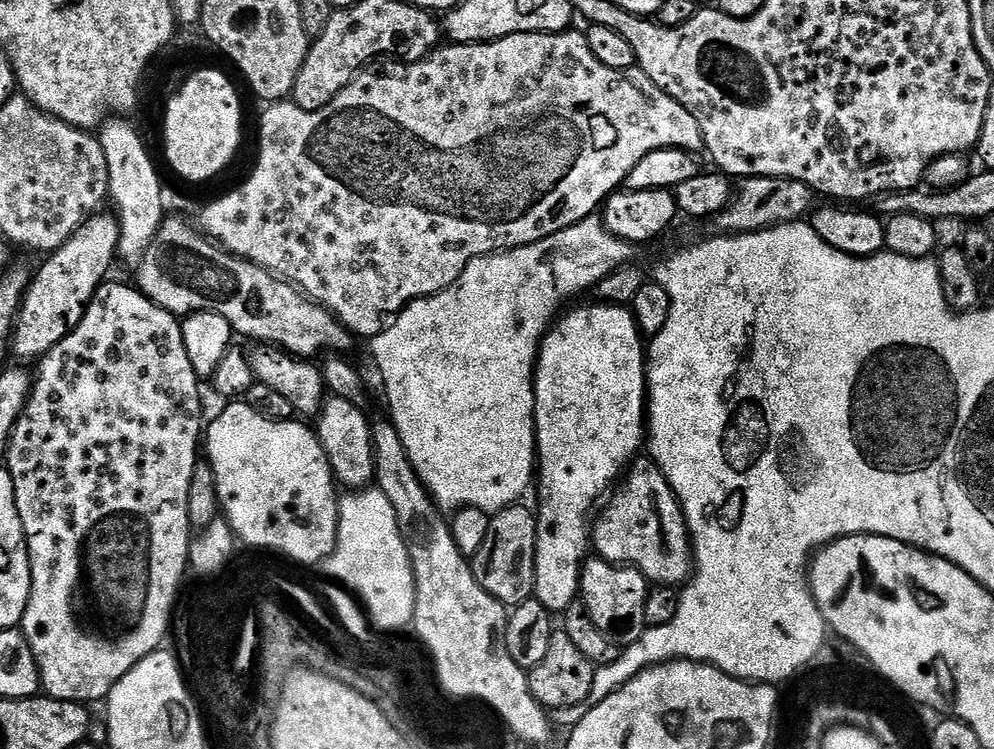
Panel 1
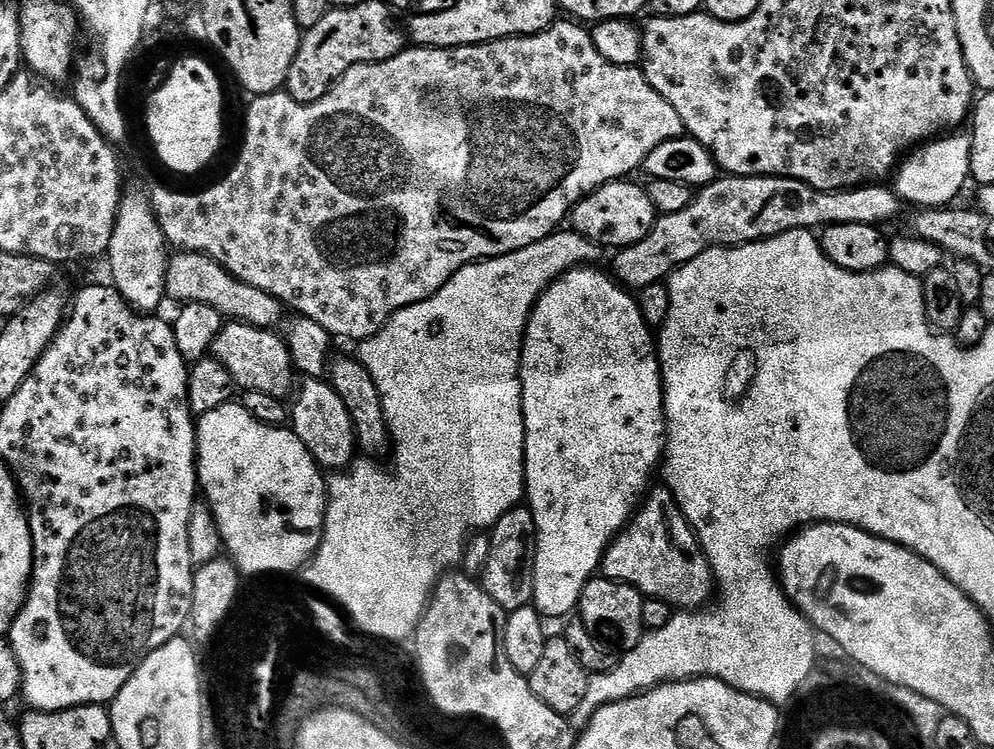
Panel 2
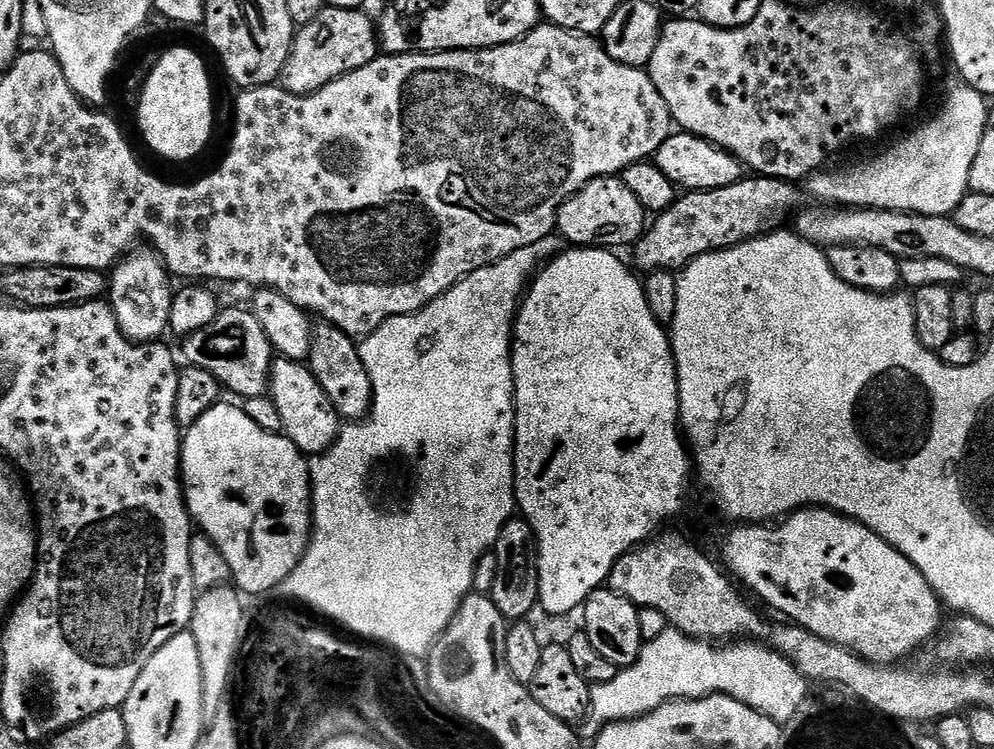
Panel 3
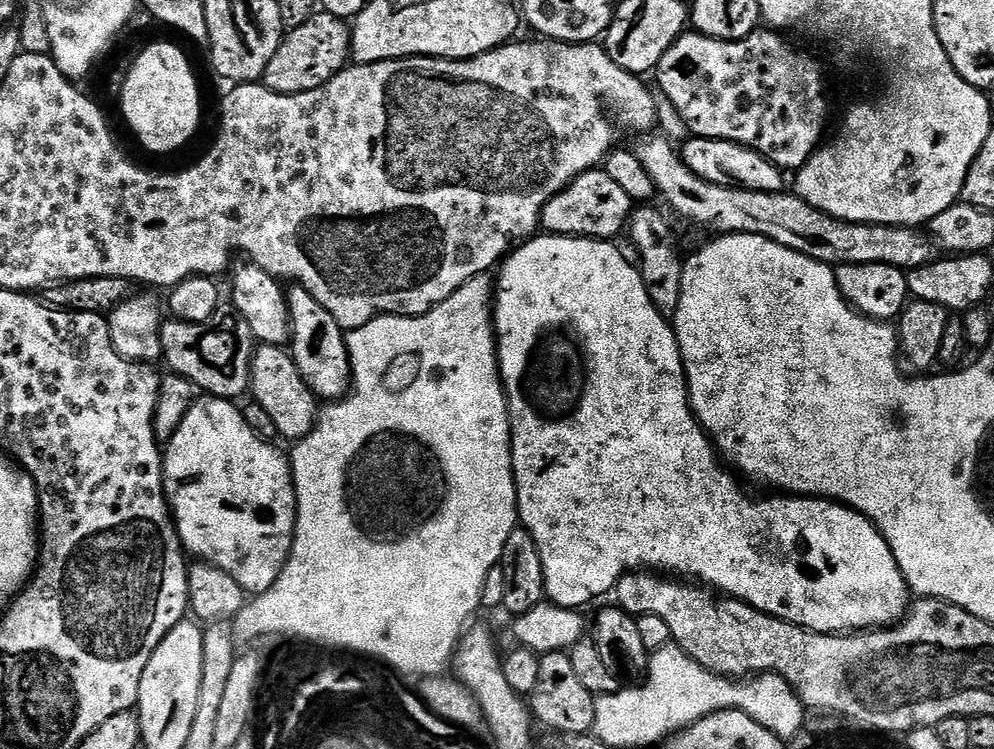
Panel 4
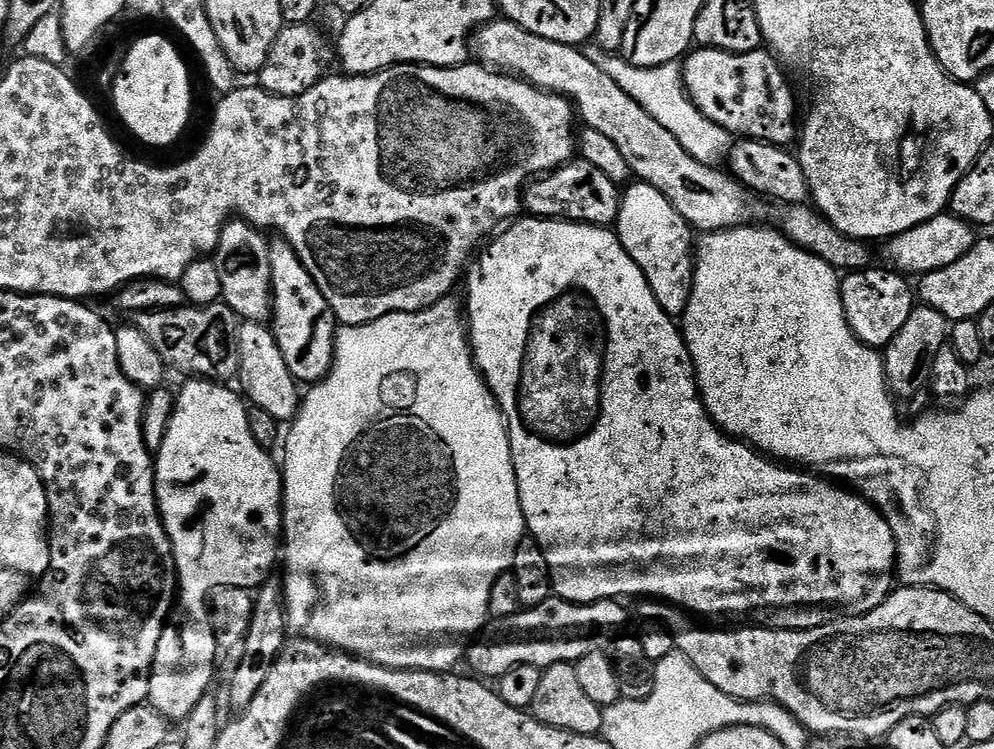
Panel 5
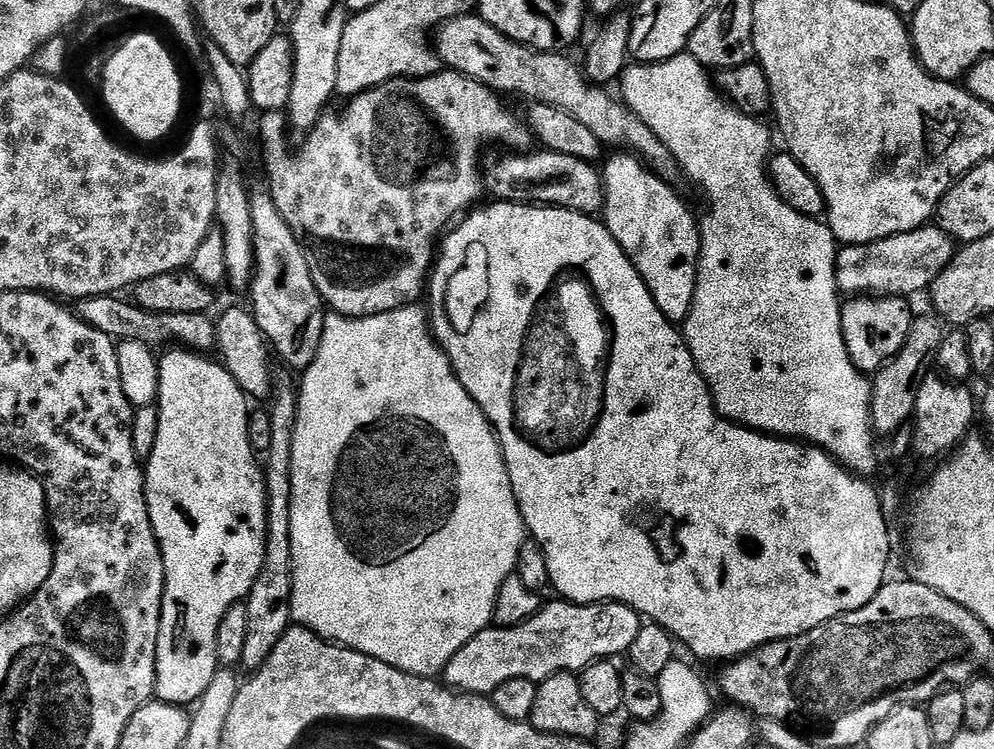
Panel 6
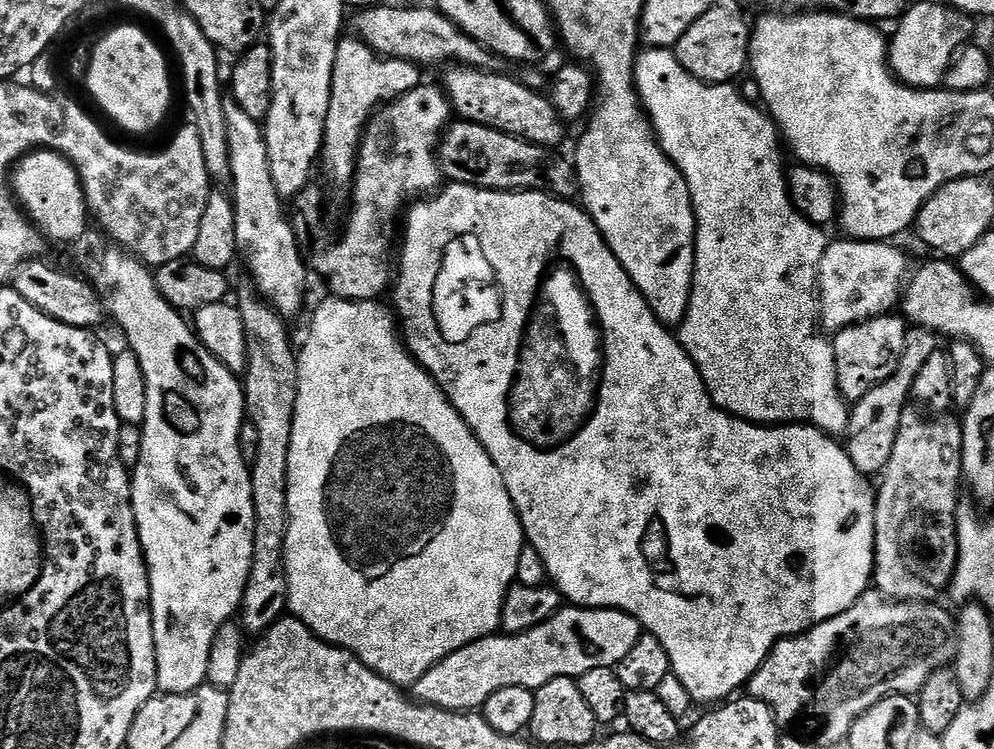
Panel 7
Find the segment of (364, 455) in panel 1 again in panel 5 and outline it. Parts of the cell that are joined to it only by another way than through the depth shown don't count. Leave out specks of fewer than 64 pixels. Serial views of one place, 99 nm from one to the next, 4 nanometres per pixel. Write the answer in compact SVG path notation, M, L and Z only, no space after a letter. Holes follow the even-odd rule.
M244 322L236 329L238 352L238 388L251 407L266 410L278 422L295 420L302 399L301 385L290 374L286 358L278 350L271 327L264 322ZM240 384L240 385L239 385ZM285 420L285 421L284 421Z

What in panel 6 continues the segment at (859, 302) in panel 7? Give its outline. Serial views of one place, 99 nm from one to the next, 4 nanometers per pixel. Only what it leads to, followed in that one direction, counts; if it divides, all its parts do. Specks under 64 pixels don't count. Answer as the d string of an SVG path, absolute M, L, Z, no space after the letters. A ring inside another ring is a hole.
M938 226L915 228L869 244L850 244L836 253L836 286L849 297L902 296L927 293L938 274L956 257L957 241Z

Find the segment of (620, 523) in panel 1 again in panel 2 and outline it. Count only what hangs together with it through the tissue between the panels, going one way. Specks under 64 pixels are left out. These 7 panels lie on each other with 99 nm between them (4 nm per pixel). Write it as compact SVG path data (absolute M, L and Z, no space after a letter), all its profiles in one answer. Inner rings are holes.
M666 486L659 487L653 487L643 497L642 503L637 507L632 519L628 521L628 525L608 545L599 571L608 580L617 580L634 586L647 599L666 602L673 610L699 610L714 596L712 567L706 554L701 550L699 542L696 541L696 534L688 525L688 519L682 514L675 498L672 497L672 491Z

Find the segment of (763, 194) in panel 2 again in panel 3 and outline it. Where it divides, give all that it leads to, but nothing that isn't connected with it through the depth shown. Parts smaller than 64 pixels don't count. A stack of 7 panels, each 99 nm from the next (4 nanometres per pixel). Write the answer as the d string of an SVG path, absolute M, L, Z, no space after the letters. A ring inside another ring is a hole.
M752 174L718 190L685 191L653 219L653 224L651 221L647 225L644 235L636 241L635 267L644 274L679 270L707 252L732 248L783 229L787 225L784 223L788 219L789 223L805 207L805 193L796 188L799 187L790 180Z

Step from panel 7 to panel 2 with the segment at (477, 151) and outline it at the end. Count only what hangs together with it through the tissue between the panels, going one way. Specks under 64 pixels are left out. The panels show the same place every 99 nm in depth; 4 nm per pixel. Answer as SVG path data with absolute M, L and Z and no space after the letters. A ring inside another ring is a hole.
M628 178L611 180L609 184L595 188L586 199L579 200L570 213L571 231L585 236L601 249L619 250L642 242L642 238L646 238L646 234L650 234L656 225L658 213L654 202L648 197L647 187L640 185L639 188L632 182Z

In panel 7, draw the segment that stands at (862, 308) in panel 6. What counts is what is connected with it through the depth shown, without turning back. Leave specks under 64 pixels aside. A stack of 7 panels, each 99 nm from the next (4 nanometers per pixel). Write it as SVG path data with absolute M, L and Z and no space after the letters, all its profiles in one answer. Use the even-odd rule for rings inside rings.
M889 314L870 318L866 322L835 333L832 349L836 358L840 392L845 400L855 402L866 398L866 394L870 394L874 386L886 382L886 378L890 378L894 370L898 370L898 362L902 362L902 354L906 350L906 334L909 327L909 321L903 315Z

